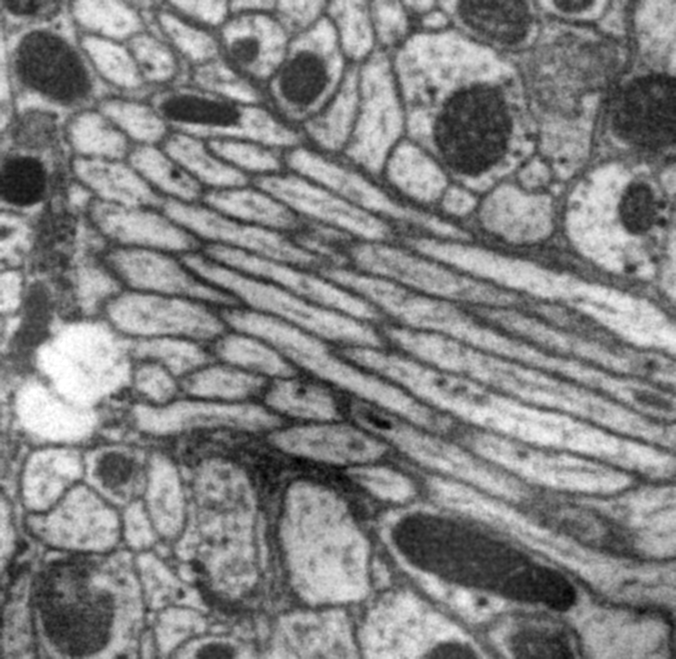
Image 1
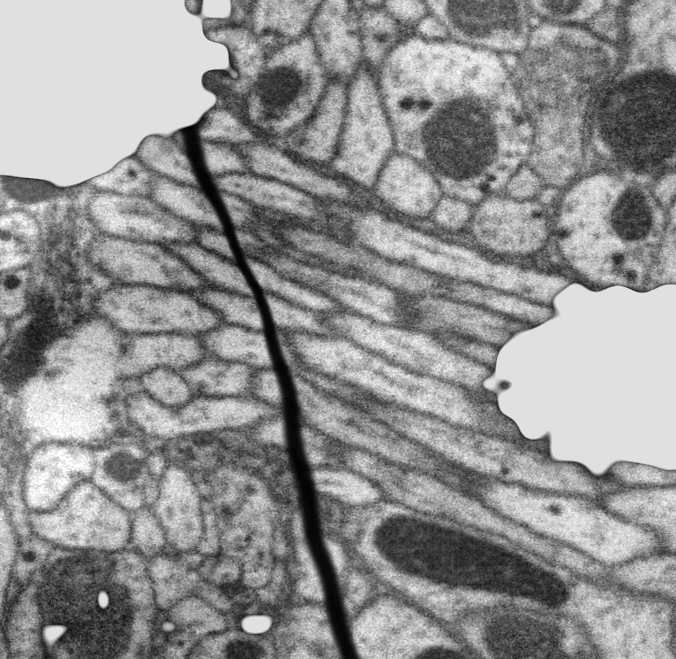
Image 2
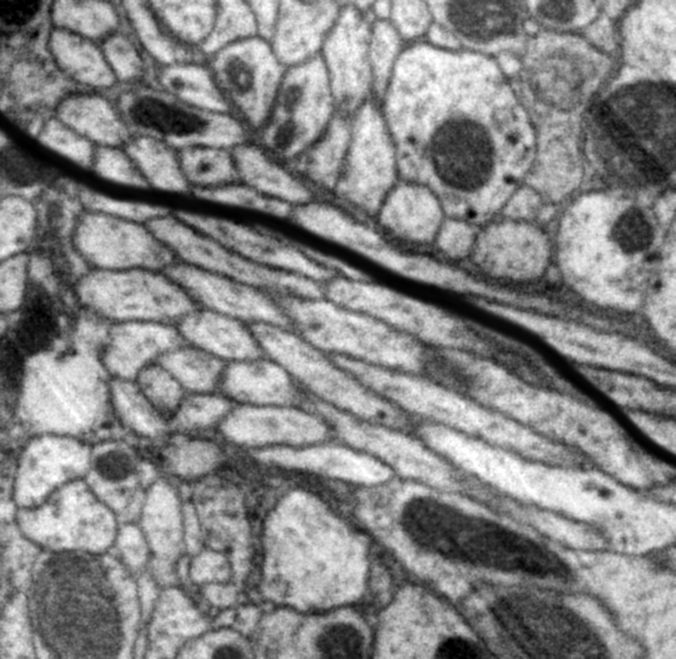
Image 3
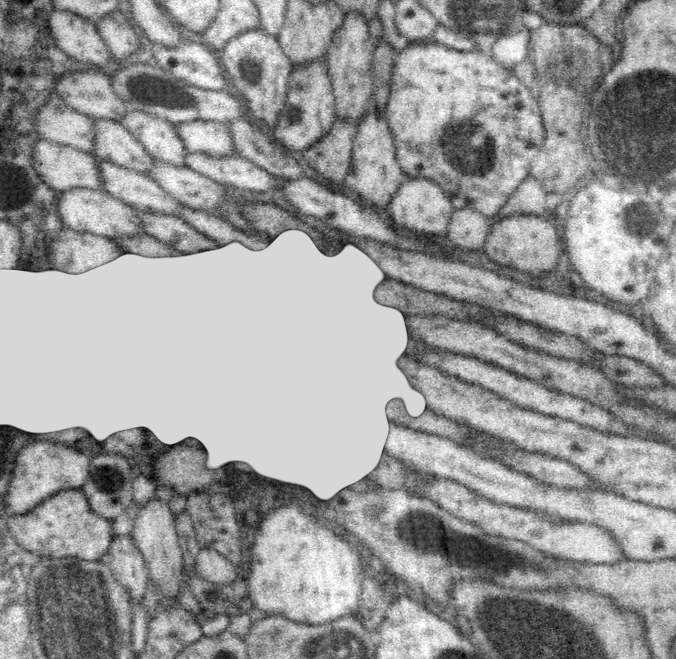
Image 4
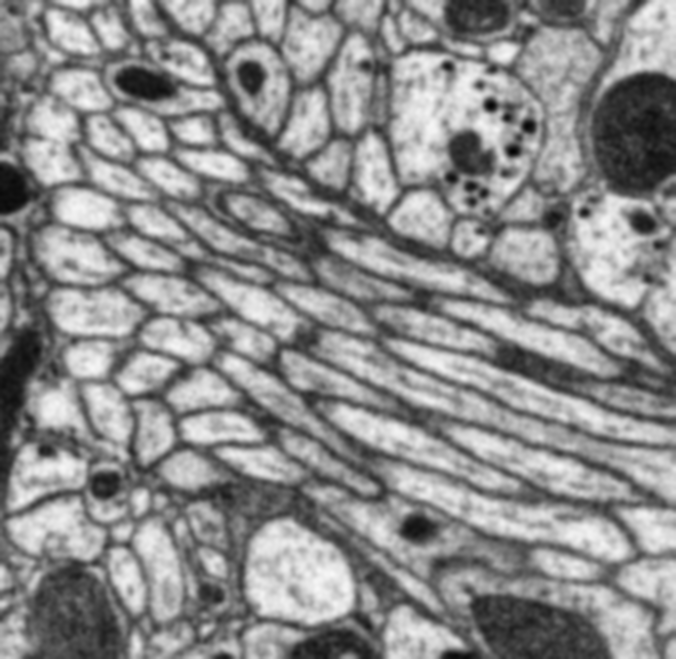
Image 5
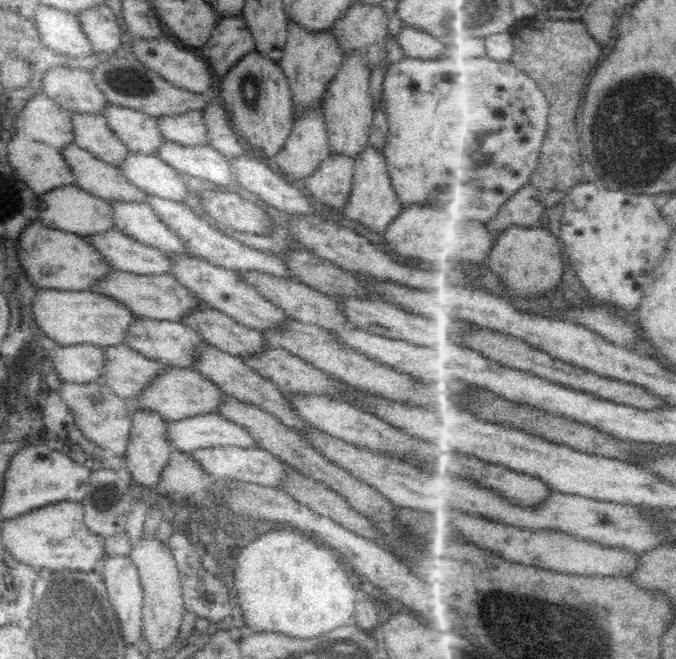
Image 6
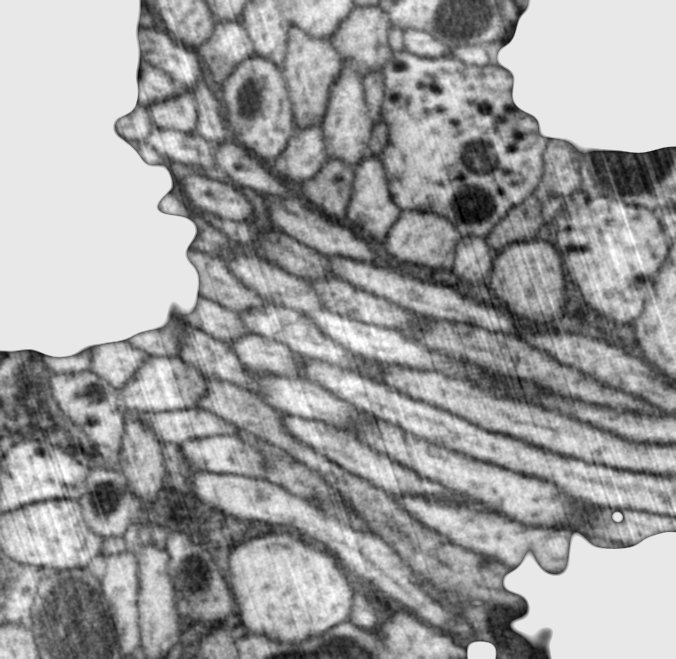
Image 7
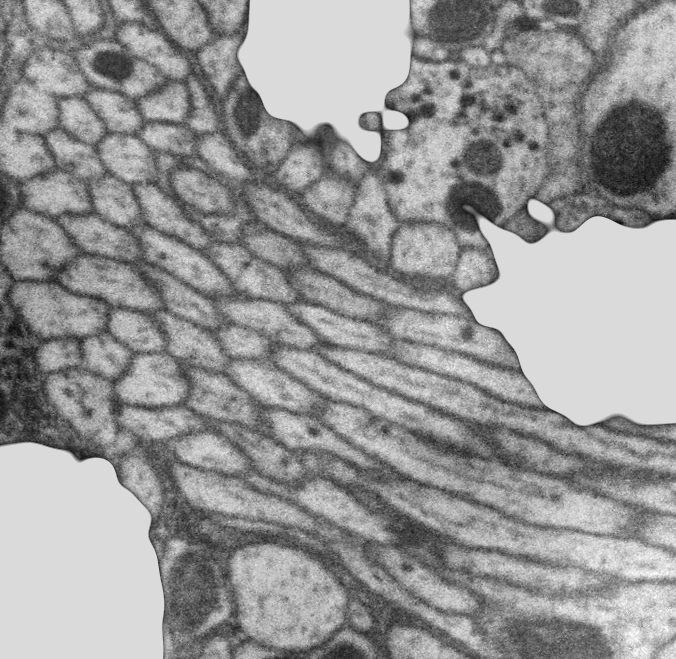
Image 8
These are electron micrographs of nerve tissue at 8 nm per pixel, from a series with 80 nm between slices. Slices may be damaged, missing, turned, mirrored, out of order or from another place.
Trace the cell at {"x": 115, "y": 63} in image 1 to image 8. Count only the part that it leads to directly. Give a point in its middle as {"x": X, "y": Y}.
{"x": 45, "y": 12}

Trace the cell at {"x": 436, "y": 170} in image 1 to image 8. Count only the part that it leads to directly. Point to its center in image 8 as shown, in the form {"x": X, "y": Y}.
{"x": 427, "y": 252}

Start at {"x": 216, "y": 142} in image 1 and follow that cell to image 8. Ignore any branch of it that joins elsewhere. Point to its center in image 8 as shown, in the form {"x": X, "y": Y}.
{"x": 170, "y": 102}

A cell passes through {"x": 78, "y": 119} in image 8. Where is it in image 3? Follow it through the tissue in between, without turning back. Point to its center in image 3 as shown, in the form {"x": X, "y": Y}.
{"x": 110, "y": 168}

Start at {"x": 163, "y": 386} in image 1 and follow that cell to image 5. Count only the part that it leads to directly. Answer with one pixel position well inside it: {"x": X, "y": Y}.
{"x": 155, "y": 436}

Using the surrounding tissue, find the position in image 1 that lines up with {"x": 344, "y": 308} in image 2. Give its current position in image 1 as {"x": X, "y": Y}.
{"x": 357, "y": 304}

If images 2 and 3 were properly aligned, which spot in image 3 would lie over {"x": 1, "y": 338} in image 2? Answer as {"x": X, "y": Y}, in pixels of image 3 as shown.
{"x": 1, "y": 325}

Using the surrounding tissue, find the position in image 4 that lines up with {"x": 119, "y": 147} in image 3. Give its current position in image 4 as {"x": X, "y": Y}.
{"x": 129, "y": 127}

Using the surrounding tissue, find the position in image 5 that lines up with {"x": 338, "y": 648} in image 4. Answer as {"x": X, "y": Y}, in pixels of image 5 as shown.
{"x": 338, "y": 648}

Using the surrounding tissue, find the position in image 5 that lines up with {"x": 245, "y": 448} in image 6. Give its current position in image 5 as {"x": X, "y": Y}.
{"x": 245, "y": 442}

